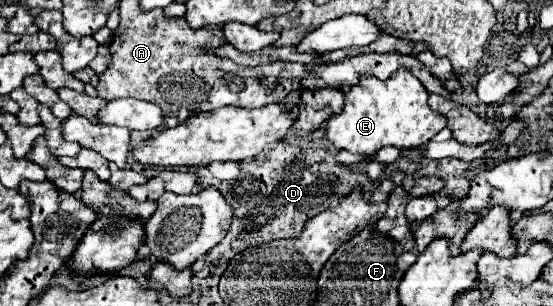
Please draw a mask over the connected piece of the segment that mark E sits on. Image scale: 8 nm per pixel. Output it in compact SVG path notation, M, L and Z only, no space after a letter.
M405 68L393 72L389 80L363 76L359 84L345 94L343 112L329 118L325 138L333 142L337 150L347 150L363 160L375 158L375 154L385 146L397 150L421 148L447 126L447 120L429 108L427 98L429 92L411 72L405 72Z

